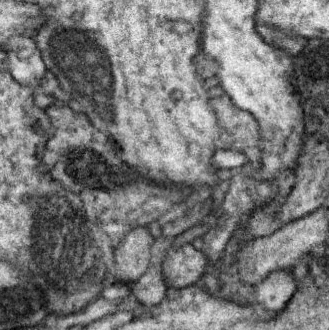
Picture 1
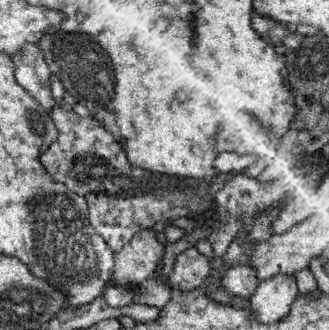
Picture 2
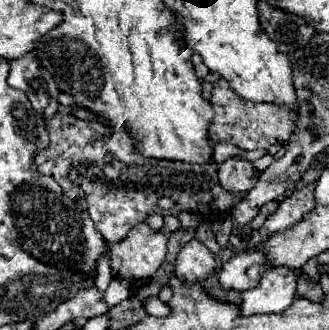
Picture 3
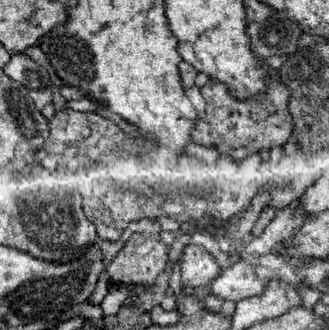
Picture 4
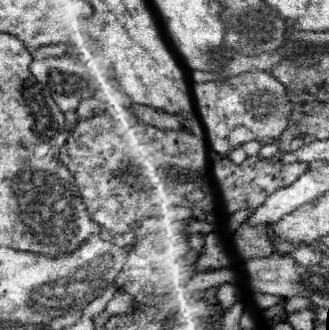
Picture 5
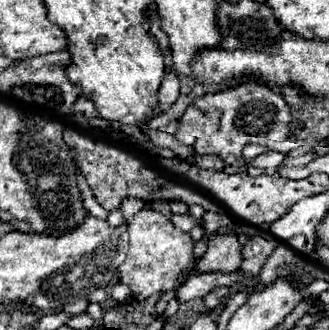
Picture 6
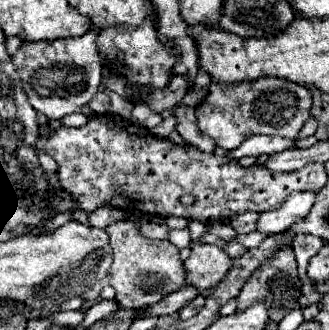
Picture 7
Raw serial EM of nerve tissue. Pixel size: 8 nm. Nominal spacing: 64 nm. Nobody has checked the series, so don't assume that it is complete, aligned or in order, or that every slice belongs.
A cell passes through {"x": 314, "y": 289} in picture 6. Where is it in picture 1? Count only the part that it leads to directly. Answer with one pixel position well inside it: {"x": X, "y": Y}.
{"x": 278, "y": 290}

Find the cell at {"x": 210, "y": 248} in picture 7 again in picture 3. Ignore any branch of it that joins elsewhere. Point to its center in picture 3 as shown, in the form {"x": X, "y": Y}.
{"x": 195, "y": 262}

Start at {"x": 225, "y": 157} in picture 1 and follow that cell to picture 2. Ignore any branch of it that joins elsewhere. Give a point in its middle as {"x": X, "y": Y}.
{"x": 225, "y": 163}

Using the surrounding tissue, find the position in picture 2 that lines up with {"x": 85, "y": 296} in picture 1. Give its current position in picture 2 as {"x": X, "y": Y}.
{"x": 88, "y": 299}

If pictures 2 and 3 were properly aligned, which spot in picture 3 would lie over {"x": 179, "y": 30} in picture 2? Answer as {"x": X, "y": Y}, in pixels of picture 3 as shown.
{"x": 178, "y": 38}

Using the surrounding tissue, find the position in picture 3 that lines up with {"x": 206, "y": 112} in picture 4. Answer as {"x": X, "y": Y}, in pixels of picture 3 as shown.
{"x": 217, "y": 106}

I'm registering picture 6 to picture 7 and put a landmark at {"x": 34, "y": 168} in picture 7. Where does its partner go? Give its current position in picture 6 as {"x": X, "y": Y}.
{"x": 54, "y": 154}

